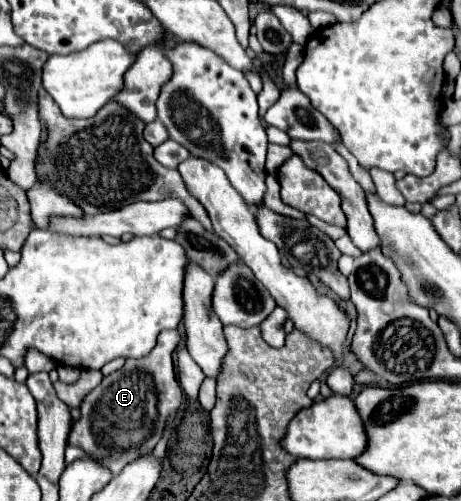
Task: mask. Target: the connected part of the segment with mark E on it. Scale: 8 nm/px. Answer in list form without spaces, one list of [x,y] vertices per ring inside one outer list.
[[[164,331],[158,335],[156,347],[142,359],[126,359],[126,365],[104,377],[80,403],[80,419],[72,421],[68,445],[80,447],[88,457],[100,461],[112,475],[124,465],[152,453],[166,431],[168,417],[176,415],[182,403],[182,389],[174,373],[172,351],[180,341],[180,333]]]

